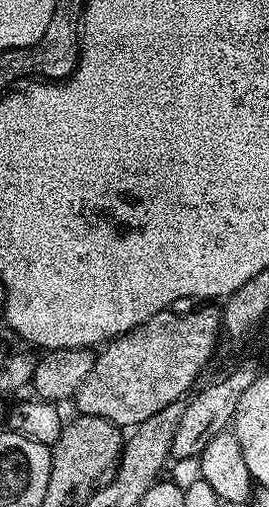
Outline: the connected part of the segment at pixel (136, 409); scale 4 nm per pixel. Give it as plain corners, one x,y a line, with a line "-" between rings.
201,305
198,311
185,311
180,315
177,309
170,309
168,311
161,311
155,317
151,317
143,325
139,325
133,331
127,332
126,335
120,335
119,338
112,340
98,354
93,361
93,368
91,373
87,373
87,381
83,381
83,385
77,390
75,396
76,410
82,415
90,415
91,417
103,417
107,421
111,421
115,426
122,429
132,429
140,425
143,421
147,421
147,417
155,417
155,413
159,413
159,409
163,409
167,405
178,402
182,397
180,395
188,396
190,394
189,386
196,381
201,375
201,370
209,363
209,358
213,355
213,350
217,347
217,334
222,334
223,328
221,326
221,311
218,308
213,308
213,305

